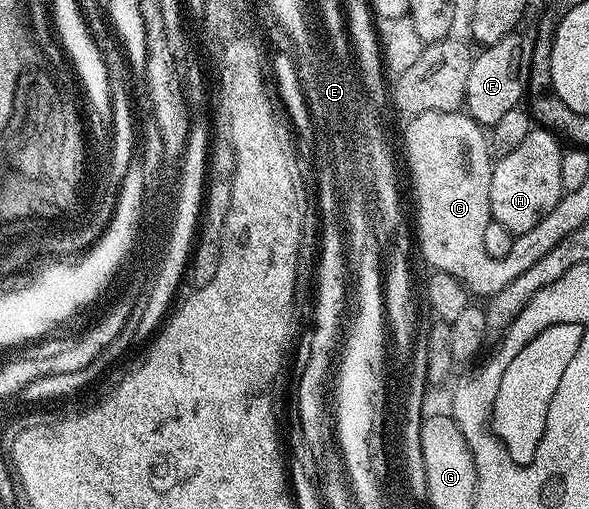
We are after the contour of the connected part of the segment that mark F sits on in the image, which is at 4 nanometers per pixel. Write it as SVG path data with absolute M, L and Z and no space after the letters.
M519 27L509 33L500 43L485 46L475 56L472 71L468 73L468 91L466 92L465 112L469 113L479 125L492 127L500 123L501 117L508 111L523 104L522 96L526 93L526 84L532 72L532 55L536 40L535 30Z

